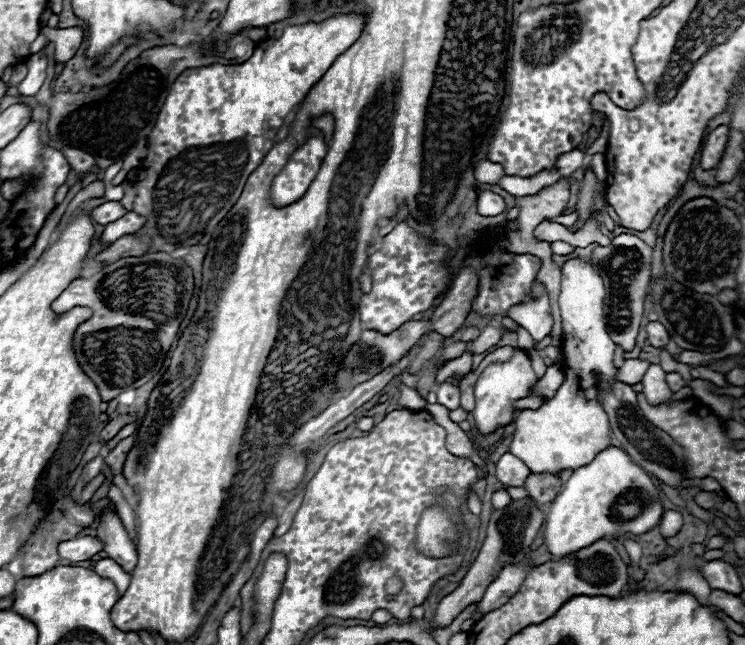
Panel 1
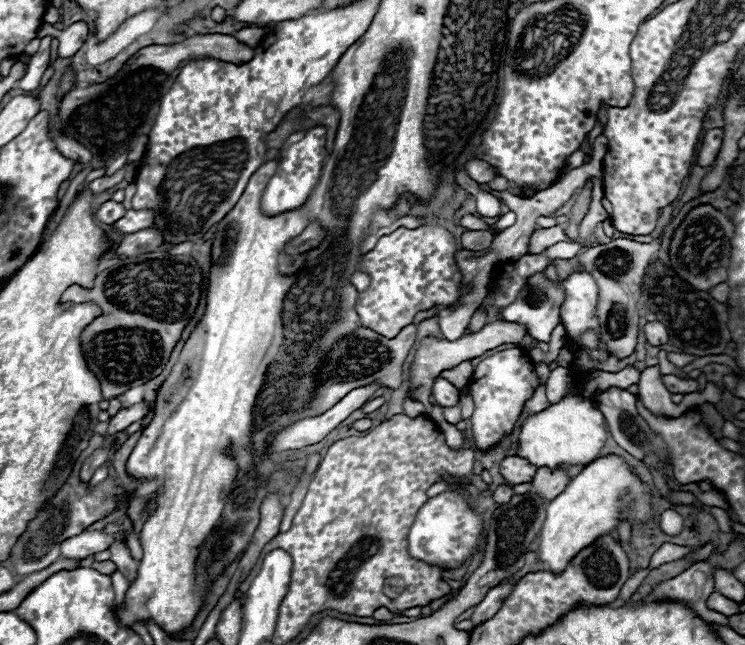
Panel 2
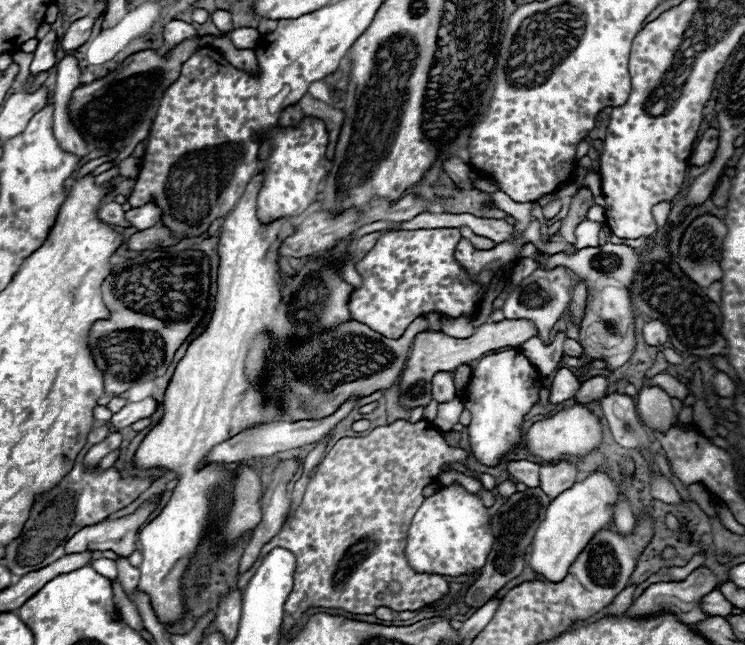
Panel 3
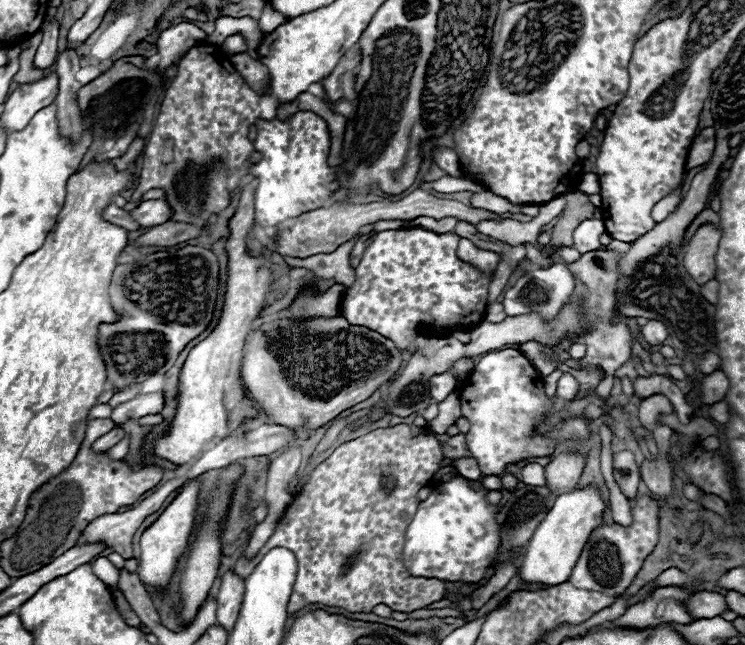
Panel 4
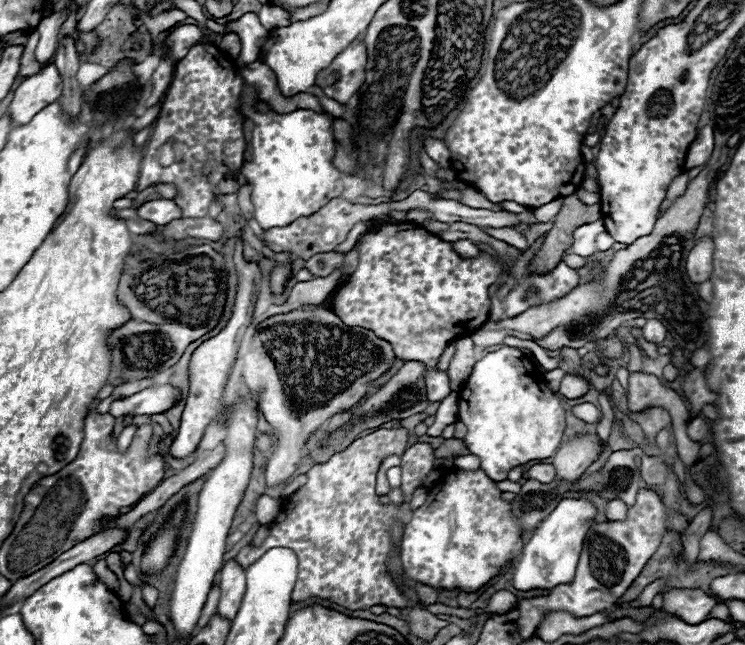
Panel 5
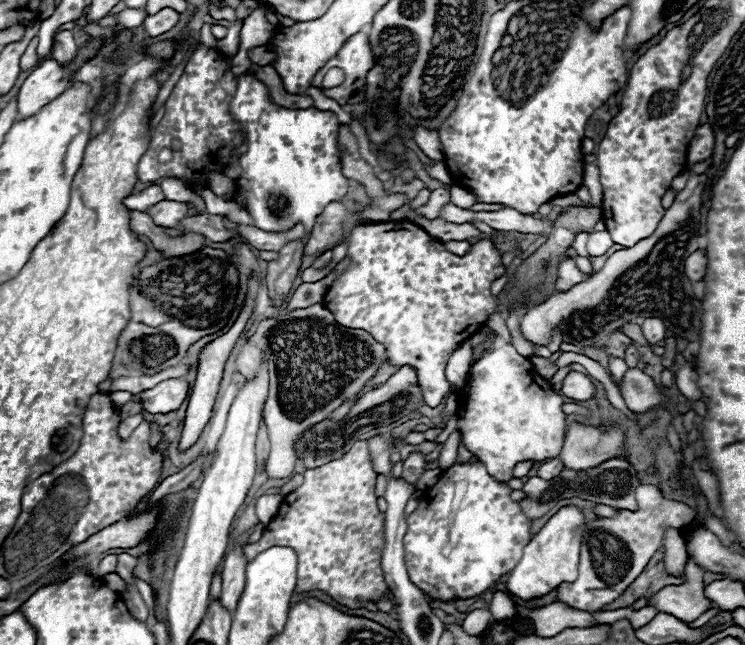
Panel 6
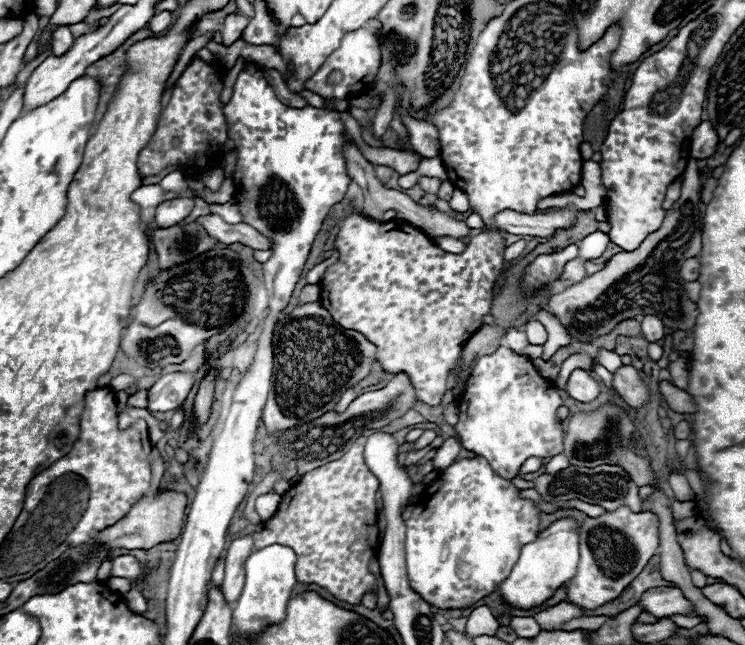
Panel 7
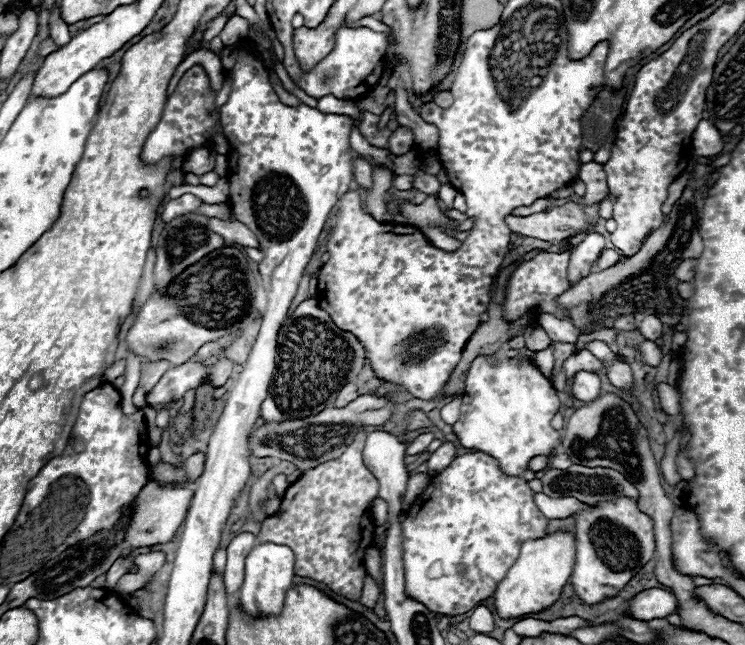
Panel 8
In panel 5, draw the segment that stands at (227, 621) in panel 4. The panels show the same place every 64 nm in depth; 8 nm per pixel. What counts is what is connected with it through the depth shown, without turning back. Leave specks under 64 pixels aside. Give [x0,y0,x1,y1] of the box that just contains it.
[218,560,246,620]

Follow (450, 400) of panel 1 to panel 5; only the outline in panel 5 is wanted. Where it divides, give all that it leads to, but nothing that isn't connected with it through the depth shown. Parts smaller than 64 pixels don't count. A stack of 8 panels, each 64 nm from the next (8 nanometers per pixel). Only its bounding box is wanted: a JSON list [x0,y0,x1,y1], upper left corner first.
[332,222,502,402]

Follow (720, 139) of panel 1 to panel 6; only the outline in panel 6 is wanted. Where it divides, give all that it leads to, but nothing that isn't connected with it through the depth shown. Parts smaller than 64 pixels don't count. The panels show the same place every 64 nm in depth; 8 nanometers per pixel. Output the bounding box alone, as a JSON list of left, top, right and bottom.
[688,124,714,164]

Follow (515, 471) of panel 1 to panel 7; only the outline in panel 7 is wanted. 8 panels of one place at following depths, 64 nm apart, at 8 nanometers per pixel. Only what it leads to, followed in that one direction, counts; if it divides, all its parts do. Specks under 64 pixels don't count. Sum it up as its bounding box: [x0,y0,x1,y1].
[544,454,570,474]

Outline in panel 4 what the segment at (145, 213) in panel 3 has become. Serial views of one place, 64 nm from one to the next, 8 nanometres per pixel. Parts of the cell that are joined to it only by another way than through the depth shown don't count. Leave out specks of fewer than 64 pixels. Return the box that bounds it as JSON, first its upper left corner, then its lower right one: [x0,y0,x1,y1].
[130,200,174,228]

